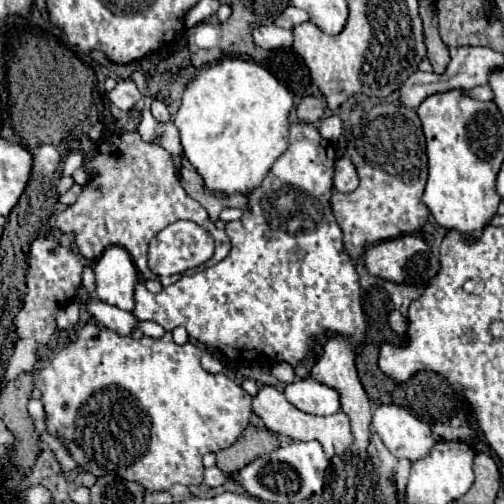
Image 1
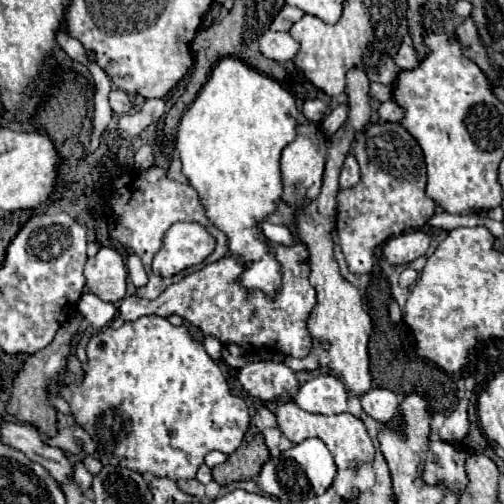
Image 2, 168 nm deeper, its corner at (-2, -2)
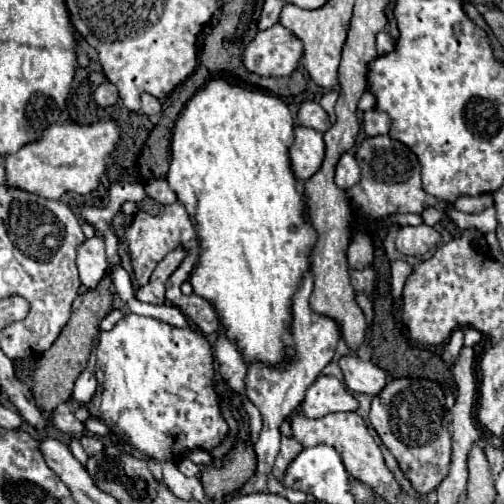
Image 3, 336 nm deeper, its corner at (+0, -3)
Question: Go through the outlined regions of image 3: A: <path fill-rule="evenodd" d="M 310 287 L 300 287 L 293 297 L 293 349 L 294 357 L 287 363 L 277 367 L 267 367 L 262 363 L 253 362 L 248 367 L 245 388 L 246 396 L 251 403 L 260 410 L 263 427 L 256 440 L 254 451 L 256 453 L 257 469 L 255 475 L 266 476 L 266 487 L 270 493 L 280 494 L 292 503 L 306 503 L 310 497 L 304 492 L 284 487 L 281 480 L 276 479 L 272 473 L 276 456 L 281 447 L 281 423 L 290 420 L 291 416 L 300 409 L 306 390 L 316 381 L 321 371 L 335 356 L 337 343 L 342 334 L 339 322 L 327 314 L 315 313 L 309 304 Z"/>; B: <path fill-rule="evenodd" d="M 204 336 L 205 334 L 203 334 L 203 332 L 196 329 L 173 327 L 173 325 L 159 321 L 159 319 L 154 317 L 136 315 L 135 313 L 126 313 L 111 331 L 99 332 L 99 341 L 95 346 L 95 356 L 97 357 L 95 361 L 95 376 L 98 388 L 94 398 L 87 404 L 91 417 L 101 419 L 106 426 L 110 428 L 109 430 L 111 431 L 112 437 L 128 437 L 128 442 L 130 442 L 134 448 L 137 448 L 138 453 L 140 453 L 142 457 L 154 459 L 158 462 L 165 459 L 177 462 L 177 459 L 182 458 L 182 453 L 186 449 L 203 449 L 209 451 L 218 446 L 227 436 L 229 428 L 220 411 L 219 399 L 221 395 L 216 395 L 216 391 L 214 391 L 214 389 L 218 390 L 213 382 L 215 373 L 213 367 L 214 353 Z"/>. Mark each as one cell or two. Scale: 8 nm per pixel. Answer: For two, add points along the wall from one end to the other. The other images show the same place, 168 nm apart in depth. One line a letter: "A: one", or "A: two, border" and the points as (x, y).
A: one
B: one

